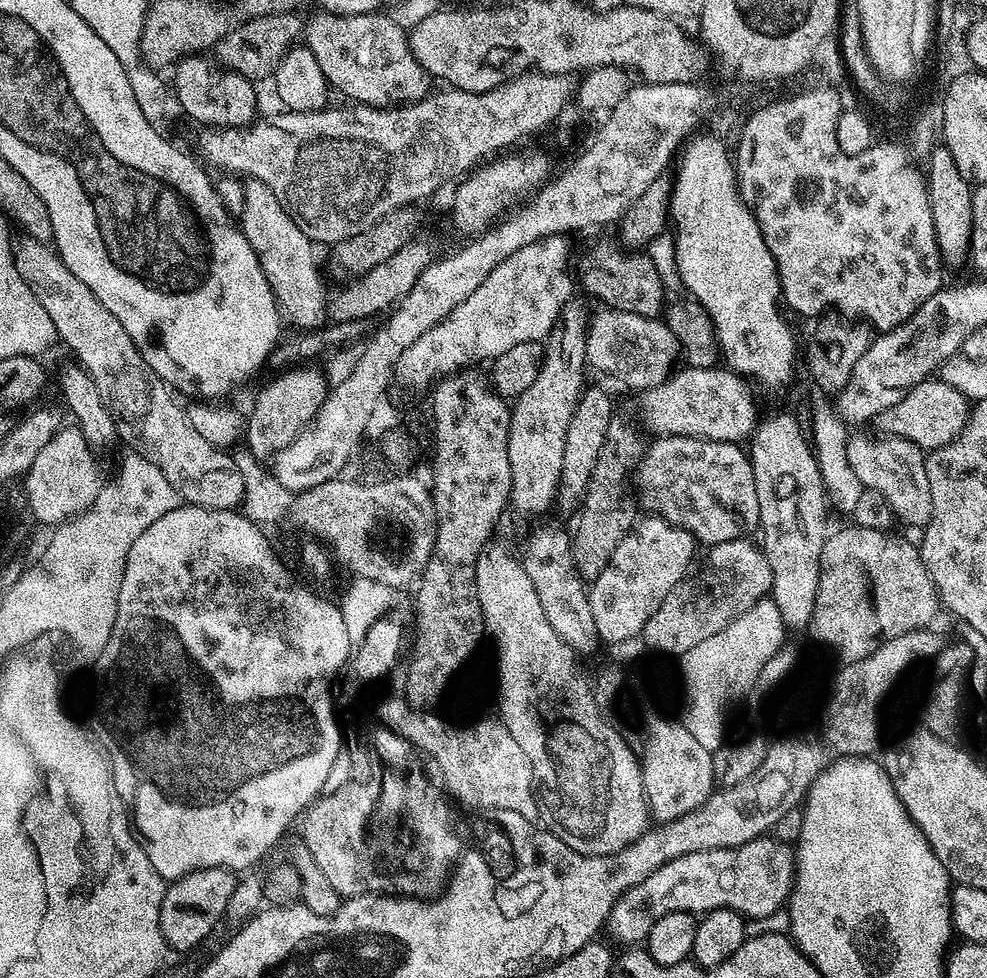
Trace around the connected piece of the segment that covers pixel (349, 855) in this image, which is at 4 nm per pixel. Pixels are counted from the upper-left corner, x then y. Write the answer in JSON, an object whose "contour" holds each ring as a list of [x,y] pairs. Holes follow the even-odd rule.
{"contour":[[[349,784],[333,792],[324,792],[312,801],[303,817],[304,836],[302,843],[310,850],[310,858],[326,874],[330,886],[338,890],[341,898],[358,896],[361,883],[356,881],[357,871],[362,867],[364,842],[369,835],[372,811],[378,805],[373,792],[365,788],[352,788]],[[308,816],[308,817],[307,817]]]}

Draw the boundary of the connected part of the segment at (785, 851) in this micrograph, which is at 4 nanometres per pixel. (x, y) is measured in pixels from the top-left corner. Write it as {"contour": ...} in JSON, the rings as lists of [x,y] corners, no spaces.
{"contour":[[[765,834],[746,842],[742,846],[733,848],[707,848],[691,852],[685,856],[674,858],[658,870],[654,870],[642,882],[636,886],[630,886],[614,902],[614,906],[608,915],[606,932],[609,932],[620,946],[636,946],[647,941],[650,930],[654,927],[654,922],[671,912],[690,912],[693,914],[703,914],[713,912],[718,908],[733,908],[745,918],[763,921],[765,918],[779,913],[787,905],[788,897],[792,894],[792,882],[796,878],[796,861],[794,852],[785,841],[773,838]]]}

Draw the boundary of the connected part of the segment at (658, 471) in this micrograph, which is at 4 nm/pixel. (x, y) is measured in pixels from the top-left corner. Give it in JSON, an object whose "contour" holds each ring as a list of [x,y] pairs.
{"contour":[[[657,435],[656,441],[649,443],[645,447],[644,454],[640,458],[640,463],[634,469],[634,488],[638,493],[638,504],[645,513],[661,516],[668,524],[674,525],[676,528],[686,530],[691,534],[692,539],[704,546],[713,544],[721,544],[722,542],[730,542],[738,540],[749,535],[751,528],[754,530],[760,528],[760,511],[758,510],[758,490],[754,490],[754,474],[752,473],[752,461],[749,453],[744,452],[739,443],[730,440],[703,440],[697,436],[662,436]]]}

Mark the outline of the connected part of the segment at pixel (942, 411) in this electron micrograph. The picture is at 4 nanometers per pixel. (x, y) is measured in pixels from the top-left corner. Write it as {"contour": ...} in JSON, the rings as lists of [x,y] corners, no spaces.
{"contour":[[[929,378],[914,386],[883,417],[887,431],[914,442],[919,448],[931,450],[946,446],[960,435],[970,415],[970,401],[954,386],[939,378]]]}

